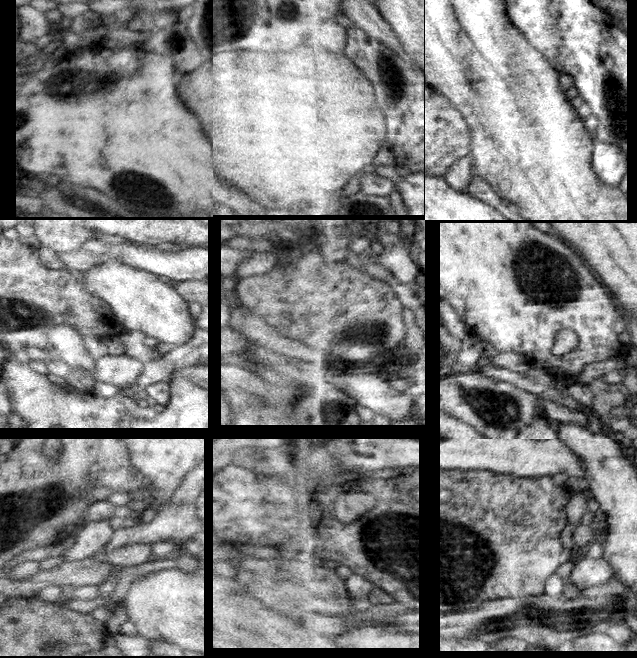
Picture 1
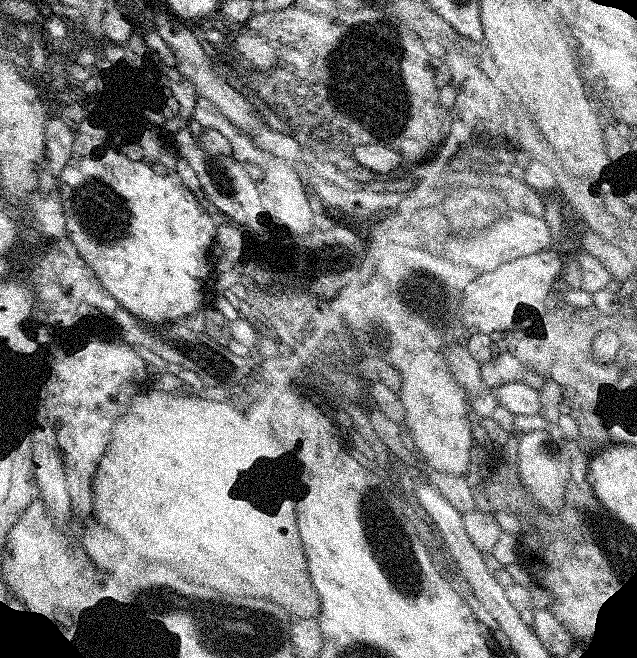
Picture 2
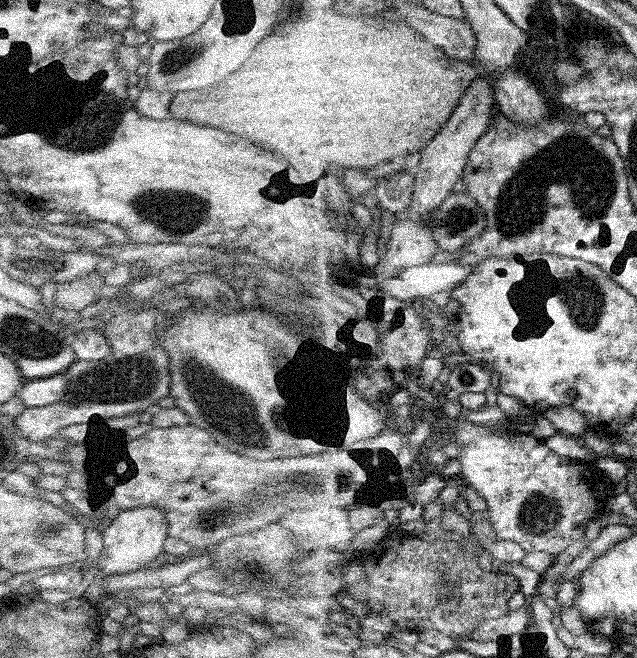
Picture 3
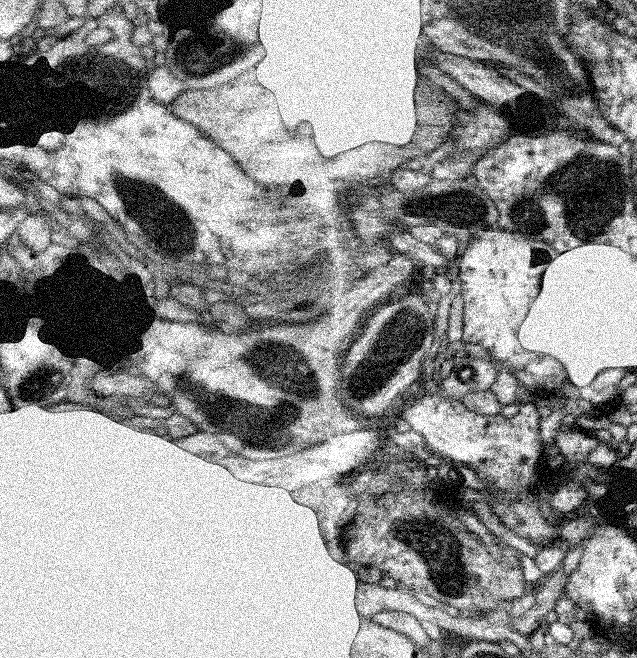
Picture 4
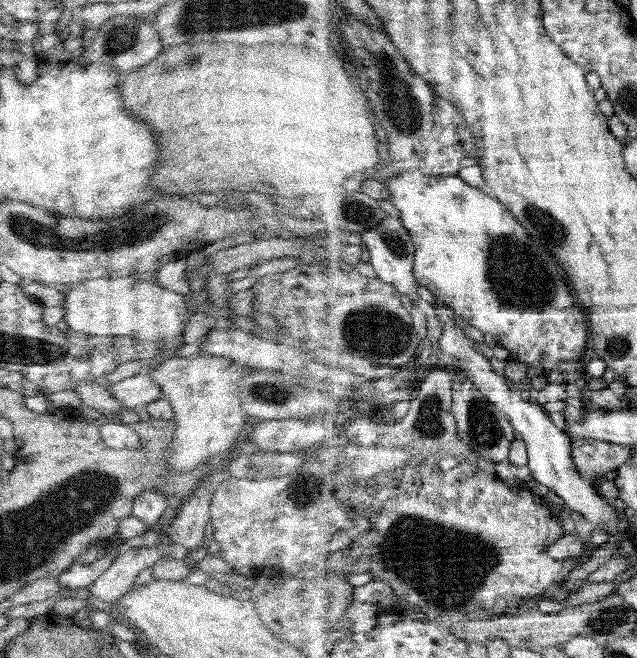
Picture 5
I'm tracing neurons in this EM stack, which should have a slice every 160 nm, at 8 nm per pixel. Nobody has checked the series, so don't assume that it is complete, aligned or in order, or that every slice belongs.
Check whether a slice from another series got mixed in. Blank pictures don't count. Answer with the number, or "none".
none

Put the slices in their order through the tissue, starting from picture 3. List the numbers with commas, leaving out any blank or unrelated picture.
3, 4, 2, 1, 5

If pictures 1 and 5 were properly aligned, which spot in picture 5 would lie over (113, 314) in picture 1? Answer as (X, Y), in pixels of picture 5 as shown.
(117, 339)

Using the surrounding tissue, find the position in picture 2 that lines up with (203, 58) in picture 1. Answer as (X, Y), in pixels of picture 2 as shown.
(281, 621)

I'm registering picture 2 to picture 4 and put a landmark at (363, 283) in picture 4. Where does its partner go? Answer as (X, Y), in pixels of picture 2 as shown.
(287, 339)

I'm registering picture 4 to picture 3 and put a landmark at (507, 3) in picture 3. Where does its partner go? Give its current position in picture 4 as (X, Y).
(529, 29)

